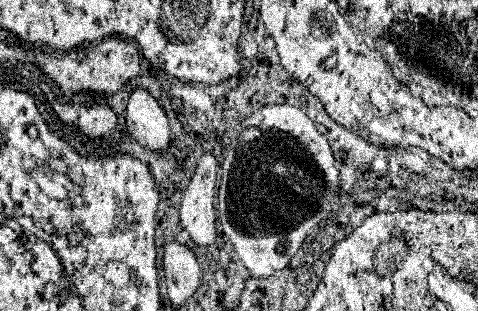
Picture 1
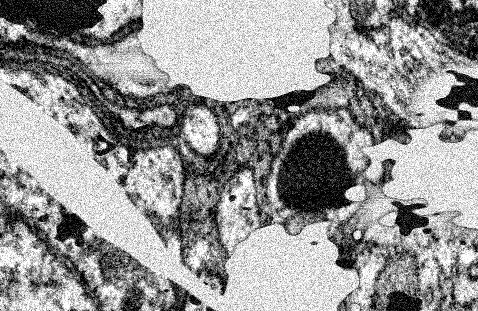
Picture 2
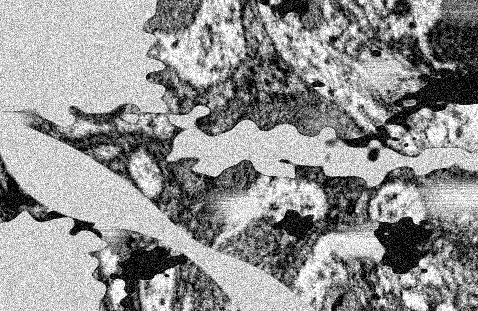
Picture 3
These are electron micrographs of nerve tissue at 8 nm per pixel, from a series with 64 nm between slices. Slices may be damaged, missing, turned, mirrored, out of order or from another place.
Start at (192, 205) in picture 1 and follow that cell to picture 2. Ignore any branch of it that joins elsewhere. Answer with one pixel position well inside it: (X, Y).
(238, 220)

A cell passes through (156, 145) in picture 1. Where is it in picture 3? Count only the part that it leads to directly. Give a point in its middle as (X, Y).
(145, 171)

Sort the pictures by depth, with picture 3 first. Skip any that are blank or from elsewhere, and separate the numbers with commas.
3, 2, 1

